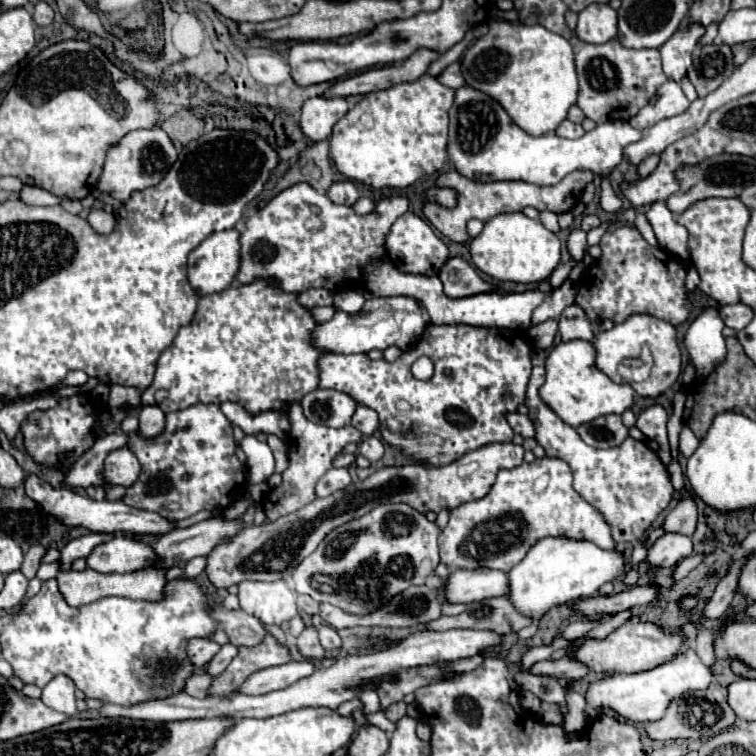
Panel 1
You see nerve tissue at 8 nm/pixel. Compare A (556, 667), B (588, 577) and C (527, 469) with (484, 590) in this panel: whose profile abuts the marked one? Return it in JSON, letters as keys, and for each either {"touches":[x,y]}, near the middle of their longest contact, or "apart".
{"A":"apart","B":{"touches":[509,583]},"C":{"touches":[481,566]}}

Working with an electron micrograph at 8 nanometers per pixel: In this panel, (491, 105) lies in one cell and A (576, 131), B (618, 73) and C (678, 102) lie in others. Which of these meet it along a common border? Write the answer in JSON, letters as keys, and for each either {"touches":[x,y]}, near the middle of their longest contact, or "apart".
{"A":{"touches":[569,138]},"B":{"touches":[612,120]},"C":{"touches":[635,128]}}

